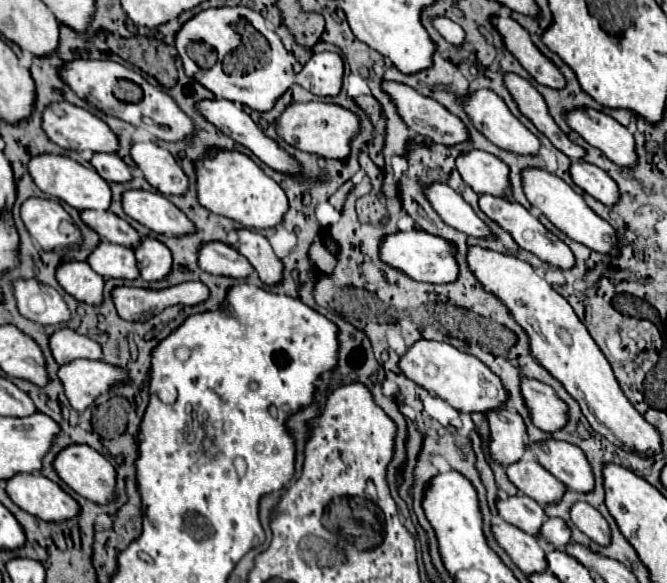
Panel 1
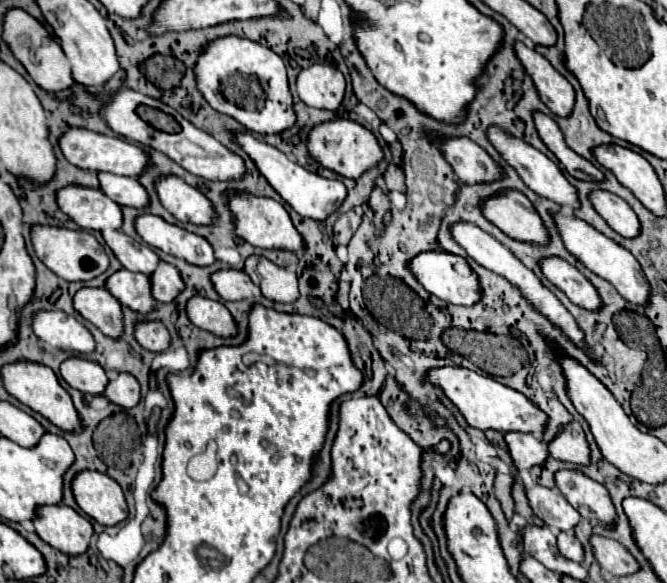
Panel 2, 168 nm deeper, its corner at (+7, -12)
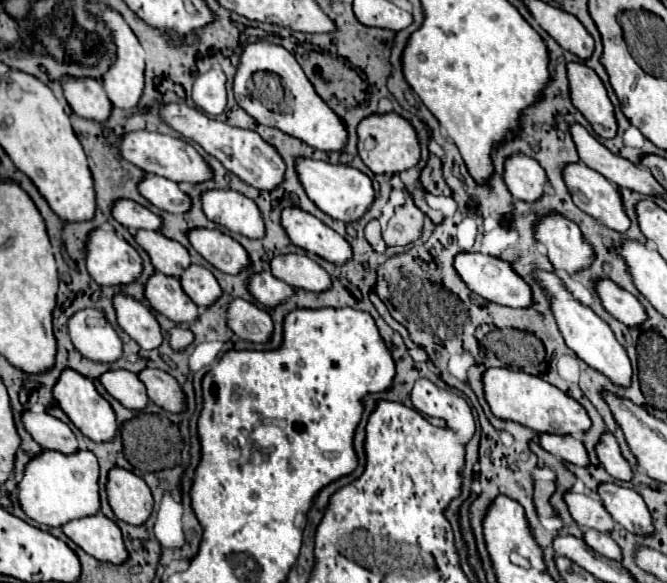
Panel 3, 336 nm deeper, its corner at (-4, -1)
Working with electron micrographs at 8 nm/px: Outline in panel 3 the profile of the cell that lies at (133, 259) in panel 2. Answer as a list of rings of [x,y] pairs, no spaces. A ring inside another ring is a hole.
[[[137,229],[133,233],[133,237],[151,257],[151,263],[153,263],[155,271],[179,277],[179,273],[191,263],[191,257],[189,257],[187,249],[183,245],[179,245],[177,241],[167,239],[159,231]]]

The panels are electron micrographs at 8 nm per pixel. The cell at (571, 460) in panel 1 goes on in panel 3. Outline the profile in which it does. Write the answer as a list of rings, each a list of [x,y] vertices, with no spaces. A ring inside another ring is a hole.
[[[617,483],[597,485],[597,495],[601,497],[609,515],[631,533],[651,533],[651,515],[643,505],[643,499],[627,487]]]

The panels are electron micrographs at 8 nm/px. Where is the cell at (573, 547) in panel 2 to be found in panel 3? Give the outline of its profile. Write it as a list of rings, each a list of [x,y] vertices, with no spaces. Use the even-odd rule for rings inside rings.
[[[587,529],[587,531],[583,533],[583,541],[585,541],[593,551],[597,551],[597,553],[603,555],[603,557],[621,559],[621,551],[619,551],[619,547],[615,545],[615,541],[609,537],[609,533],[601,533],[601,531],[595,531],[595,529]]]

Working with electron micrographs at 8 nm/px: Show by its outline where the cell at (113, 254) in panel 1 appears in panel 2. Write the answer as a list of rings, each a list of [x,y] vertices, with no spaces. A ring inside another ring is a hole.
[[[120,270],[108,278],[106,288],[124,306],[128,306],[140,314],[148,314],[148,312],[154,312],[158,308],[158,302],[152,296],[150,280],[144,274]]]

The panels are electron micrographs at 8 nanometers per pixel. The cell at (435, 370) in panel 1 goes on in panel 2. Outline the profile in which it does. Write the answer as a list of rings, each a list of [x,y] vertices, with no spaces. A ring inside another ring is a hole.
[[[444,366],[428,372],[430,382],[444,388],[446,396],[458,406],[464,414],[466,422],[480,430],[498,430],[498,432],[526,432],[526,434],[542,434],[548,424],[548,416],[536,404],[532,404],[524,394],[512,390],[490,376],[476,374],[466,368]]]

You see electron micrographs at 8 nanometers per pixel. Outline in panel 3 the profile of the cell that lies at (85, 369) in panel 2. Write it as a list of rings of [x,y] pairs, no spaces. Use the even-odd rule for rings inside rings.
[[[107,369],[99,375],[99,383],[105,387],[105,391],[111,397],[115,397],[127,409],[139,411],[139,409],[143,409],[143,405],[149,403],[147,393],[143,389],[143,383],[131,371]]]

